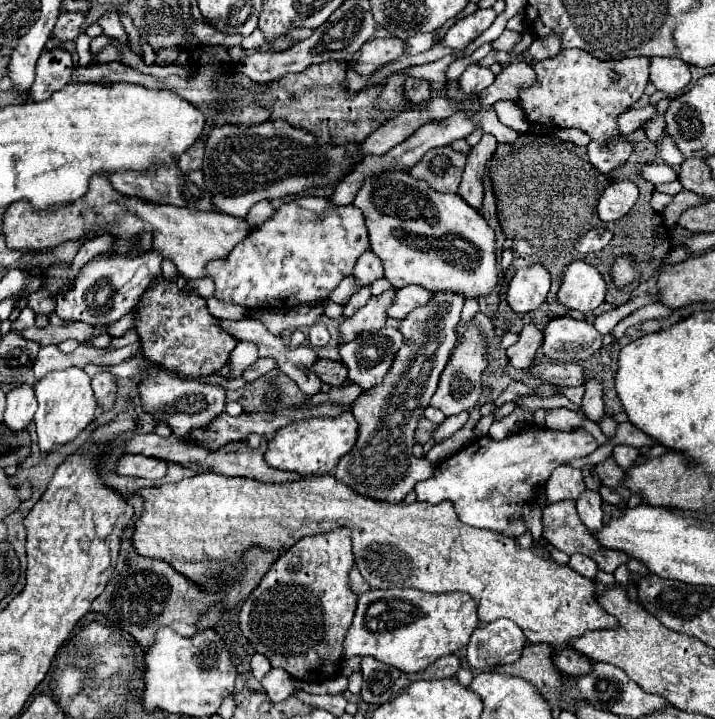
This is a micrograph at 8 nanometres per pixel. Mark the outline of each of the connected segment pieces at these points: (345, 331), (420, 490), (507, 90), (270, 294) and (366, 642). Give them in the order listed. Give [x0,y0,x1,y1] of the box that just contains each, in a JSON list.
[[340,288,394,342],[414,424,598,538],[478,62,536,106],[206,196,368,310],[344,588,480,672]]

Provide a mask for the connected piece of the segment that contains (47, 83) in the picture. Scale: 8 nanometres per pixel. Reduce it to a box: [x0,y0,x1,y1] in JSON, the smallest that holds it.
[30,48,72,100]

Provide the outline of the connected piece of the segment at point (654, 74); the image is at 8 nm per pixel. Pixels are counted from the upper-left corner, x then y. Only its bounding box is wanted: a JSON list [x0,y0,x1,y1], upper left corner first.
[650,58,690,98]

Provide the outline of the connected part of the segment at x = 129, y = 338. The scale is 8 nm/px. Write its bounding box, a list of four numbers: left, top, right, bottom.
[110,328,138,348]

